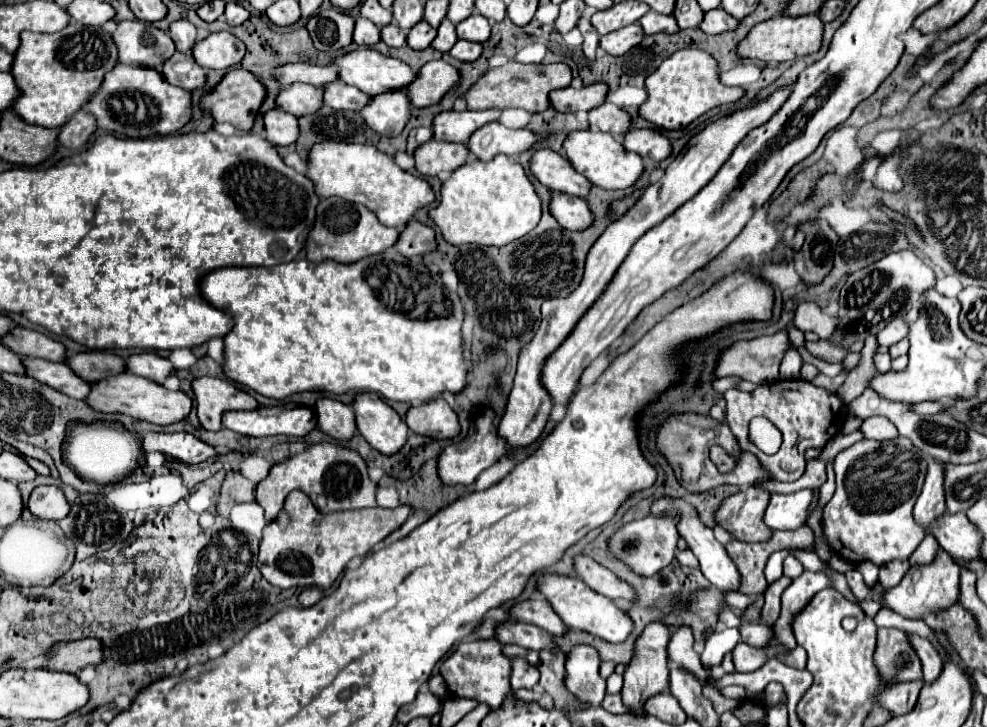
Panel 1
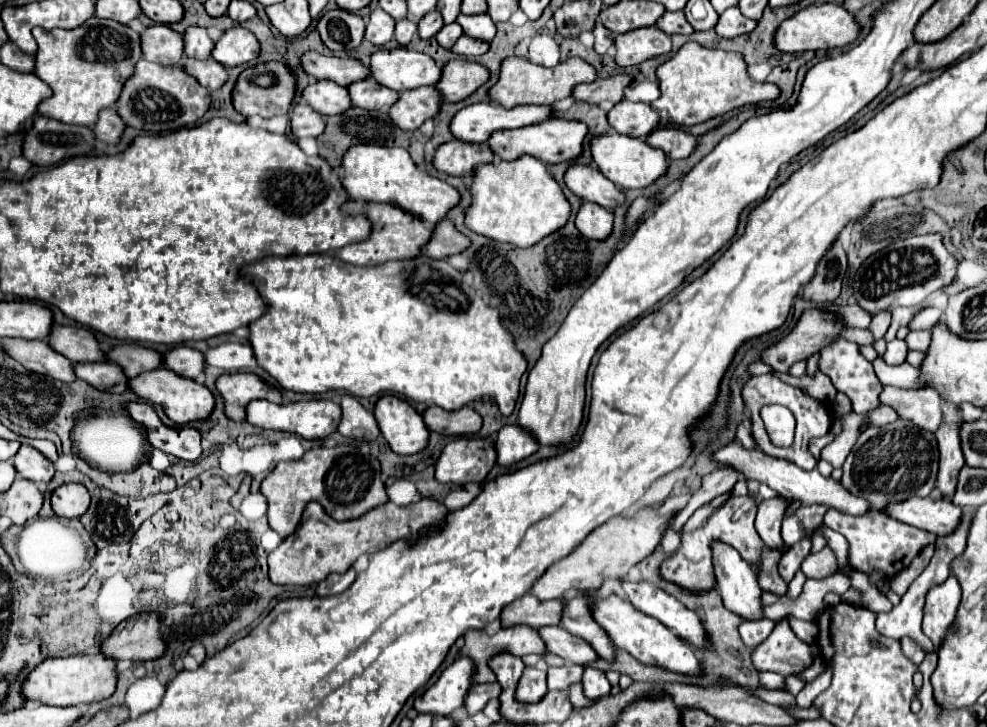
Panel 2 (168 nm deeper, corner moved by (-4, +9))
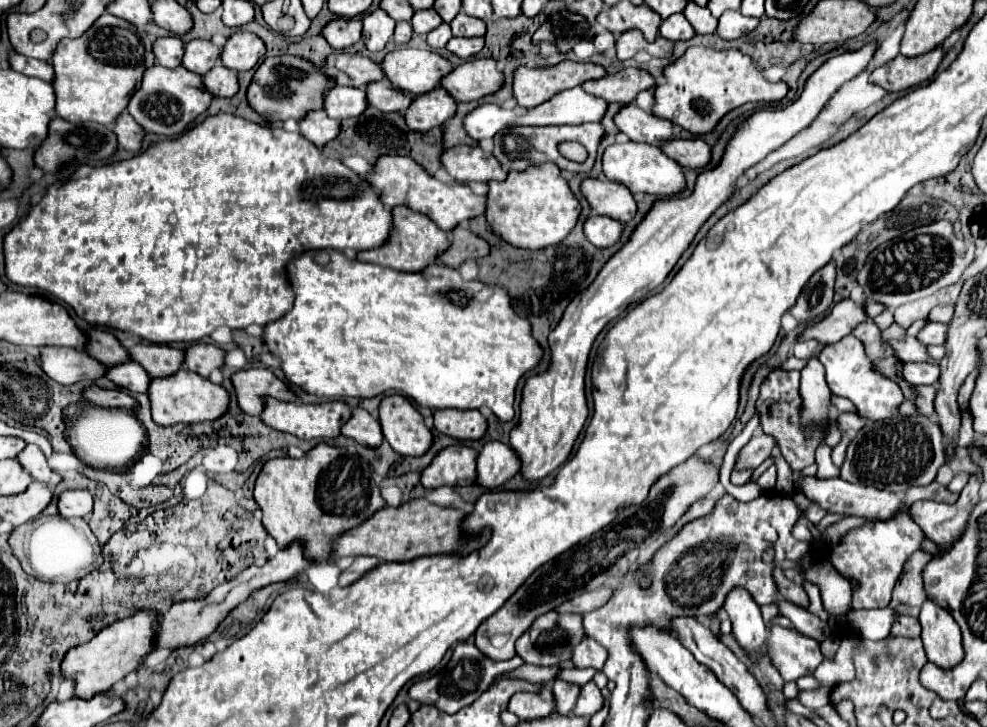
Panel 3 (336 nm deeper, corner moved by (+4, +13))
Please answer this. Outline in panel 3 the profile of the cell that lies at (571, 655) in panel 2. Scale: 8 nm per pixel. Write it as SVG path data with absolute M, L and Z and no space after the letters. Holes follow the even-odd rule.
M587 635L571 651L571 661L575 667L601 669L605 659L607 659L607 651L603 651L603 647L599 647L599 643L589 639Z

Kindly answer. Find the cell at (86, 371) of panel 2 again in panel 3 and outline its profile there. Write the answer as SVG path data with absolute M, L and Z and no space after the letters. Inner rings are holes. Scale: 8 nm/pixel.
M125 361L113 367L107 367L105 377L111 379L117 387L129 389L133 393L147 393L151 377L143 373L143 367L139 367L135 361Z

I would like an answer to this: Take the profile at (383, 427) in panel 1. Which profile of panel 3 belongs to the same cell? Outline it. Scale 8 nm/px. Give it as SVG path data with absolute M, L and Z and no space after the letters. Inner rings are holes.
M389 395L379 405L379 423L383 437L399 455L423 455L433 435L425 427L421 413L403 395Z

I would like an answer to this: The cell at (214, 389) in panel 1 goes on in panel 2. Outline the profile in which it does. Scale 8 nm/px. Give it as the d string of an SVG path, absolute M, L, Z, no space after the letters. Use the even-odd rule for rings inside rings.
M233 373L217 379L217 389L225 399L225 413L233 421L245 421L245 407L253 399L267 399L281 403L281 391L265 383L259 375Z

